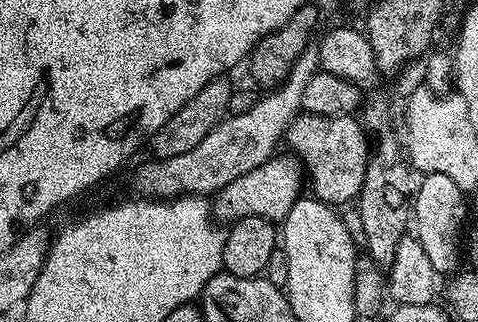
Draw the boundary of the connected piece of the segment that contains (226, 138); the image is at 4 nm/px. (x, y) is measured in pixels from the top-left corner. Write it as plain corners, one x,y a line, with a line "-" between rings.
311,45
299,57
285,82
274,86
270,95
262,94
247,113
230,114
199,145
195,145
191,153
147,164
137,175
137,187
141,190
138,192
150,199
175,199
182,195
213,197
231,185
231,181
251,173
251,169
259,169
259,165
278,154
277,146
282,146
289,126
302,114
303,93
318,70
319,51

